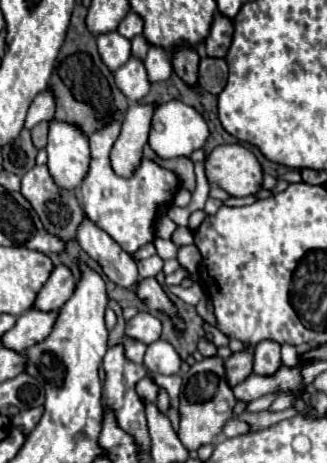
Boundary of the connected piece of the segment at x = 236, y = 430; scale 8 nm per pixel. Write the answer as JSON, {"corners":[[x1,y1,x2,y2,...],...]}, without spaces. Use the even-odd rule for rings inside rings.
{"corners":[[230,418,230,420,224,424,224,428,222,428,222,436,226,436,226,438,242,436,242,434,246,434,246,432,248,432,248,424,242,422,240,418]]}

